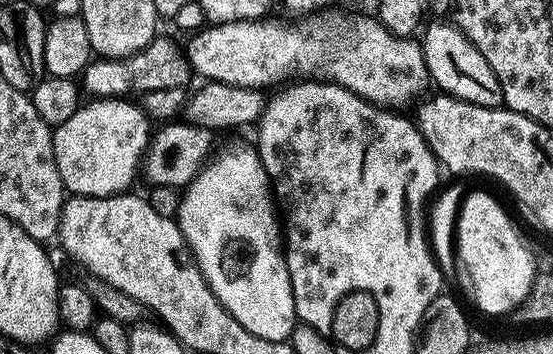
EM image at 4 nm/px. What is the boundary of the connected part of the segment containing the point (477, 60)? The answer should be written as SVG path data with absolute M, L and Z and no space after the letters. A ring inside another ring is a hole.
M433 21L425 31L425 39L420 40L421 52L425 55L425 64L429 70L430 80L438 83L440 90L454 99L462 99L480 107L502 106L501 86L487 65L487 57L467 41L467 37L458 27L448 21Z

